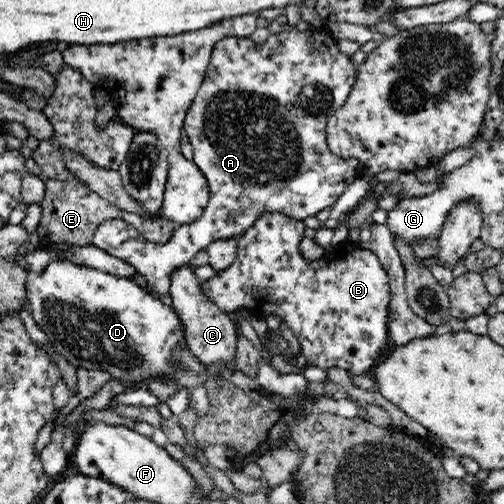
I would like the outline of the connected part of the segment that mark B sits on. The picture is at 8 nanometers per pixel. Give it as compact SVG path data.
M278 212L264 214L237 238L234 262L202 282L202 291L220 310L241 309L252 317L276 316L281 322L285 321L298 337L301 352L310 366L326 371L338 366L351 376L366 376L392 347L388 337L391 289L386 269L370 249L361 249L348 240L340 243L338 254L327 252L321 259L308 261L300 251L306 228L302 219L288 218Z

